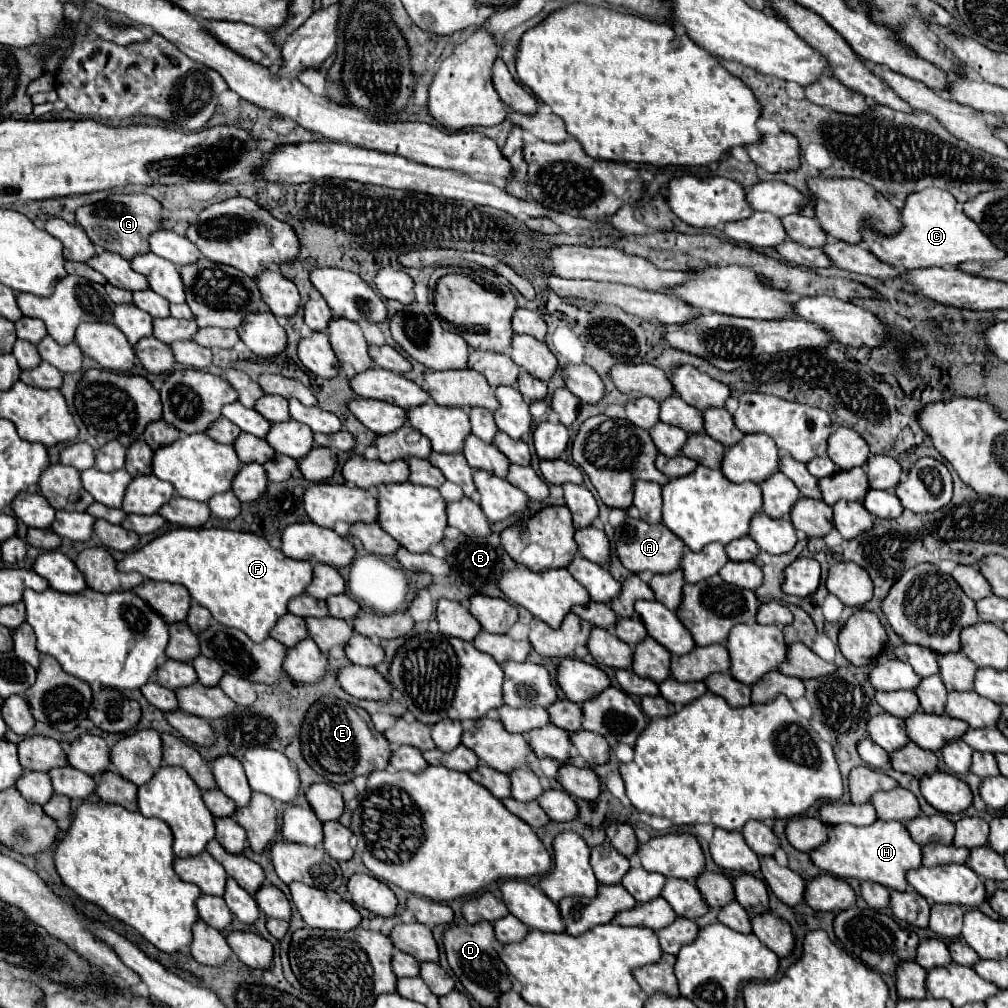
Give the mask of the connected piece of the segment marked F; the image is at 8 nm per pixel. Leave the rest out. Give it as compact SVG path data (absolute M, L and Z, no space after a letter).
M180 527L180 529L164 531L162 535L146 543L142 549L128 553L122 561L116 563L116 569L124 573L138 571L144 579L152 579L152 581L168 581L168 583L184 585L192 601L206 607L218 623L244 631L252 641L264 641L270 629L276 625L276 621L288 611L286 609L288 601L304 593L306 585L312 581L312 565L308 561L296 561L296 559L284 557L282 551L272 549L268 541L264 541L264 537L258 537L254 533L214 529L214 527L212 529Z

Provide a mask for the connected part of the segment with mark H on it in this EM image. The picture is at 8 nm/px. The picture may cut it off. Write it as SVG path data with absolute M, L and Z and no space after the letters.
M874 821L866 827L856 825L832 825L828 827L828 841L810 851L810 859L816 867L836 877L854 877L858 881L874 881L888 889L904 891L906 871L920 867L922 847L916 845L908 829L900 821Z

